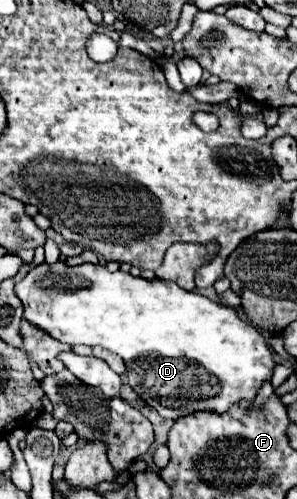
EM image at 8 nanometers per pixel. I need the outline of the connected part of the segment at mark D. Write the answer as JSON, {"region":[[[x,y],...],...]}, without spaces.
{"region":[[[57,261],[53,265],[43,263],[33,267],[23,281],[17,283],[17,297],[25,305],[25,319],[51,333],[51,337],[59,339],[61,343],[89,347],[101,345],[121,355],[127,365],[129,385],[133,391],[169,421],[177,421],[199,411],[221,415],[239,401],[253,401],[263,383],[271,381],[277,365],[261,331],[243,321],[235,309],[215,303],[199,293],[185,291],[171,281],[145,281],[123,271],[109,273],[101,263],[69,267]]]}

